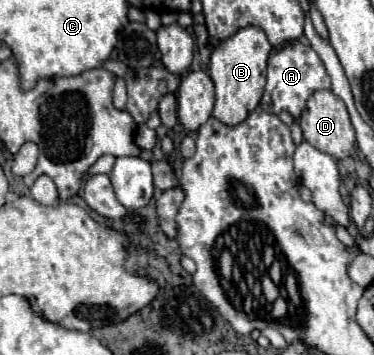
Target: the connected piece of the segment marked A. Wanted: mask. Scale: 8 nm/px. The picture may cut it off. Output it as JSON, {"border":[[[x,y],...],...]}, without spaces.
{"border":[[[293,41],[269,57],[269,61],[267,61],[267,85],[265,85],[265,93],[261,99],[261,107],[265,111],[273,111],[273,113],[289,111],[293,115],[295,123],[291,127],[293,129],[291,133],[295,145],[299,145],[303,141],[302,130],[297,119],[300,119],[305,101],[319,89],[331,89],[331,79],[325,71],[325,65],[319,59],[319,55],[309,47],[309,43]]]}

